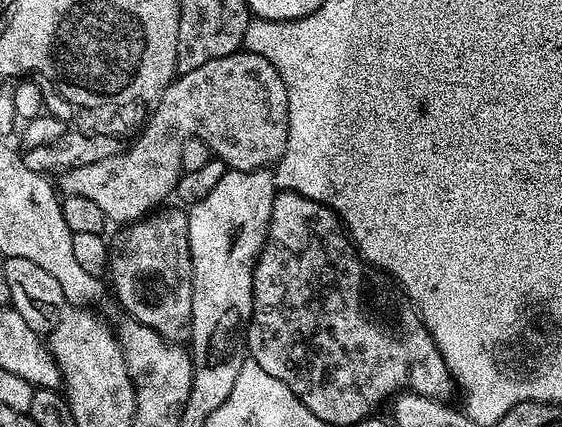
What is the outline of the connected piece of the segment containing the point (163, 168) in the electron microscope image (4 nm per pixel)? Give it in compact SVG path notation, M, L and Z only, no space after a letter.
M248 51L223 55L223 59L211 59L211 63L195 67L195 71L180 74L166 87L159 103L153 106L149 120L137 134L136 141L107 159L93 160L86 165L76 165L73 169L64 170L59 177L59 189L64 196L81 195L91 199L110 222L134 223L156 210L160 206L157 204L174 192L182 175L183 143L188 137L198 137L207 142L210 150L229 169L238 169L240 172L269 169L276 166L287 147L288 118L287 87L270 61L263 59L263 55Z

